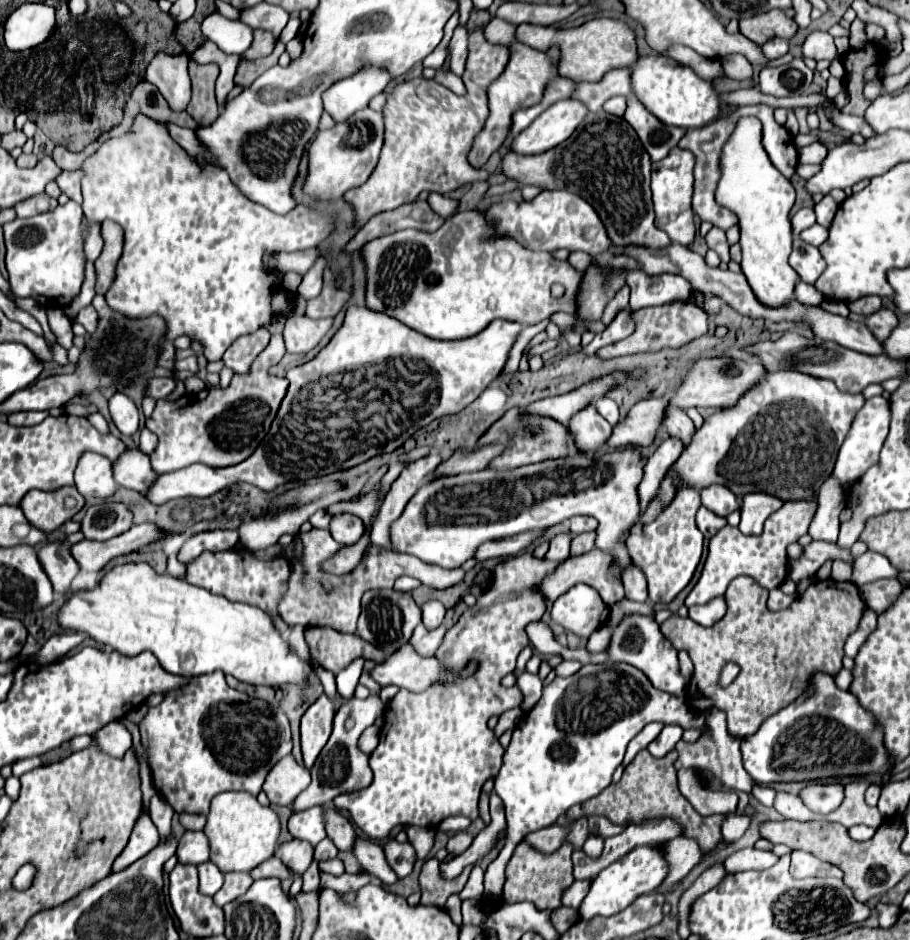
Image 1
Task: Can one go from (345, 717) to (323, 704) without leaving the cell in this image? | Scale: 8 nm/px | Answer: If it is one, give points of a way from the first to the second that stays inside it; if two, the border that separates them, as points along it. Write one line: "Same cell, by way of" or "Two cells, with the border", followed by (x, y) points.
Two cells, with the border (311, 769), (316, 758), (318, 758), (320, 752), (330, 739), (335, 711)

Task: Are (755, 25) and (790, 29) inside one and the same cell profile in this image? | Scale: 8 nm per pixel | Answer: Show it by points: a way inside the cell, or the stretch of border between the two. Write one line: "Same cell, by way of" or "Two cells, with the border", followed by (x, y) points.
Same cell, by way of (773, 24)

